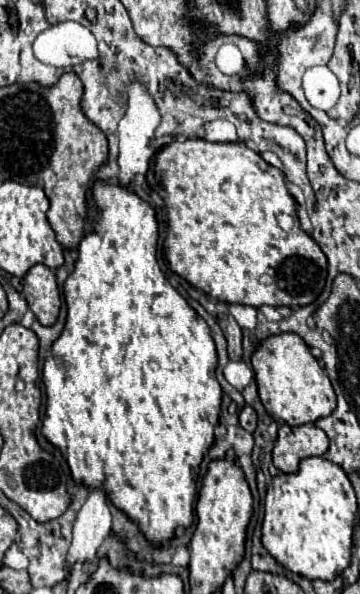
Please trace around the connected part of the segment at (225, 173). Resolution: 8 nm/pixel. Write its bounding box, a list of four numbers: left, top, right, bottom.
[152,138,328,308]

